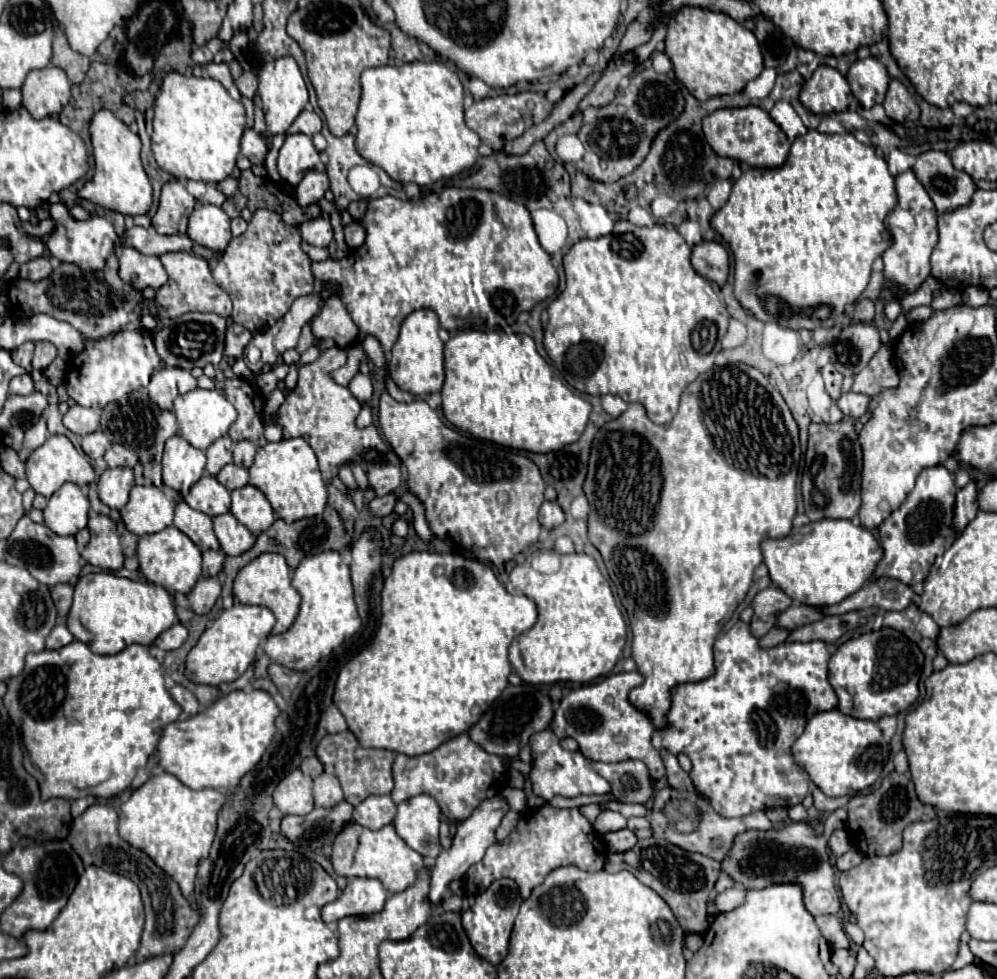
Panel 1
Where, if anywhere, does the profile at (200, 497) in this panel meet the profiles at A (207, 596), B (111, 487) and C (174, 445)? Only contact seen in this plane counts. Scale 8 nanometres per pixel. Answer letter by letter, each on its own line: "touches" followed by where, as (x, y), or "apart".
A: apart
B: apart
C: touches (193, 484)

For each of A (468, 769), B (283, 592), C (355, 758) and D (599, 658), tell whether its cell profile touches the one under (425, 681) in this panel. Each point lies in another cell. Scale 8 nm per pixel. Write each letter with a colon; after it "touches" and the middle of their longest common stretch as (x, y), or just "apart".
A: touches (433, 748)
B: apart
C: touches (369, 747)
D: touches (536, 619)

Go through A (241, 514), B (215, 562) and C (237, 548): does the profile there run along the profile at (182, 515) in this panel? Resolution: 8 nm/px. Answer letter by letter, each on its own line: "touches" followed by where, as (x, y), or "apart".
A: apart
B: touches (211, 549)
C: touches (215, 534)

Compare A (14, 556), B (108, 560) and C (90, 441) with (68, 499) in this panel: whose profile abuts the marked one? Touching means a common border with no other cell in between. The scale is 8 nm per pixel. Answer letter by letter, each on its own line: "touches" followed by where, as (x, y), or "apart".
A: touches (56, 532)
B: touches (87, 519)
C: apart

